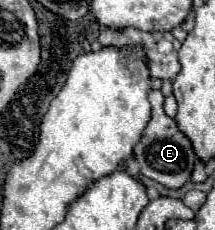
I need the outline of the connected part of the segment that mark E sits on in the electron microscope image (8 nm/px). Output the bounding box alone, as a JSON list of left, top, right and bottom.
[135,90,197,190]

